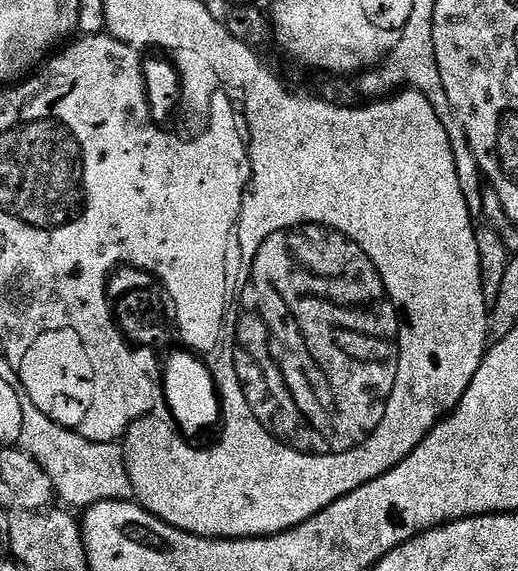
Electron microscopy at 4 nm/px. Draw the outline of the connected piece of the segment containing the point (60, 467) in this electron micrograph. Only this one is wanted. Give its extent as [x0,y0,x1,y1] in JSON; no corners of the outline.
[19,395,132,510]

